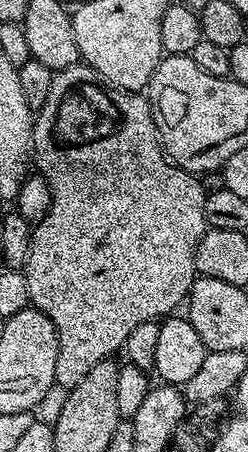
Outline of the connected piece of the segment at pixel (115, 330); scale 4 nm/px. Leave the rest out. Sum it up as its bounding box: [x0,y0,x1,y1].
[25,64,207,388]

